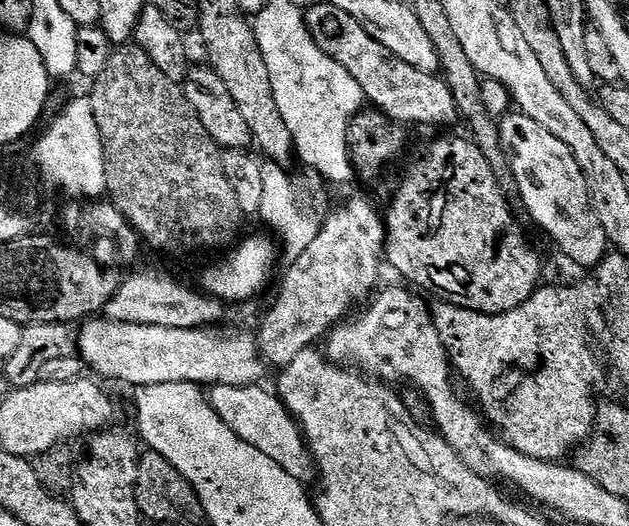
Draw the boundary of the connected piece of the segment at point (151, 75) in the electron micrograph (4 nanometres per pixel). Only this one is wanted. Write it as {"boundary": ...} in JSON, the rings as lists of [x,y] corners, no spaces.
{"boundary":[[[137,44],[119,45],[111,53],[107,66],[100,72],[98,78],[93,79],[92,86],[94,86],[94,91],[89,91],[88,97],[92,104],[92,112],[96,116],[96,128],[100,128],[100,140],[104,148],[106,194],[114,207],[124,215],[139,239],[145,245],[147,242],[152,249],[159,250],[162,254],[198,254],[201,250],[223,249],[222,251],[225,251],[227,248],[233,247],[243,233],[241,230],[244,215],[240,203],[236,200],[236,192],[232,192],[232,184],[228,184],[228,176],[224,176],[224,164],[222,163],[224,150],[218,146],[215,140],[212,140],[212,136],[201,124],[200,116],[193,110],[193,105],[189,103],[183,93],[183,87],[179,83],[168,80],[167,76],[164,76],[160,68]]]}

